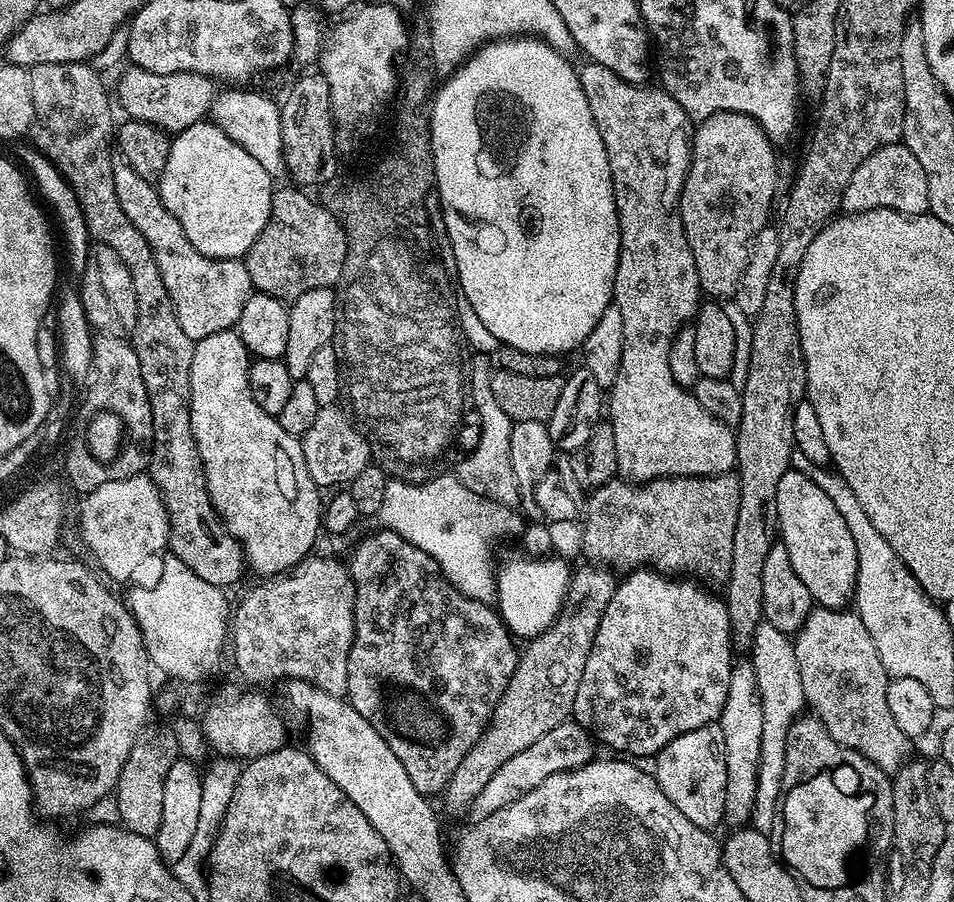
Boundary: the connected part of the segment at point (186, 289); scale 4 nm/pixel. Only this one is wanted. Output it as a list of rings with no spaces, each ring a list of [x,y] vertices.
[[[123,162],[114,163],[114,191],[118,193],[118,203],[130,222],[142,233],[142,238],[150,242],[150,250],[154,250],[154,260],[158,262],[158,270],[162,274],[162,282],[166,282],[166,290],[170,294],[170,302],[178,314],[178,326],[186,333],[186,338],[201,340],[210,334],[218,334],[235,329],[237,322],[242,318],[242,306],[254,291],[250,274],[243,259],[219,260],[210,258],[198,250],[194,250],[190,238],[186,238],[178,218],[170,214],[160,197],[160,189],[153,181],[142,178],[129,164]]]

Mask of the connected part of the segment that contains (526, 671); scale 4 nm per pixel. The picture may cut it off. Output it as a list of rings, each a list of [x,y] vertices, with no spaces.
[[[584,562],[577,572],[575,569],[571,573],[568,595],[564,598],[564,607],[560,609],[560,615],[545,632],[531,637],[525,643],[528,644],[525,648],[523,645],[516,661],[516,670],[506,686],[502,698],[494,706],[492,716],[484,727],[484,732],[478,738],[478,742],[474,742],[474,746],[470,746],[466,758],[462,758],[462,762],[458,762],[458,770],[454,770],[454,774],[448,780],[448,787],[444,789],[442,799],[448,803],[450,811],[460,812],[460,814],[467,813],[474,798],[478,798],[478,794],[482,794],[486,782],[490,782],[490,778],[494,778],[494,770],[499,770],[508,759],[514,758],[514,754],[518,754],[518,750],[526,750],[526,746],[534,746],[534,742],[538,742],[538,738],[542,738],[542,734],[546,734],[546,730],[554,730],[554,726],[565,723],[572,716],[574,698],[578,695],[578,682],[582,682],[582,670],[586,670],[586,658],[590,658],[594,634],[598,634],[598,622],[606,610],[606,602],[610,602],[610,598],[614,598],[617,583],[618,576],[613,569],[595,562]]]

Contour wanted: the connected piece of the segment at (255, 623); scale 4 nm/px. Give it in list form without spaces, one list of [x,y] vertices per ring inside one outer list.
[[[309,555],[300,561],[295,568],[279,578],[269,579],[267,582],[260,582],[257,588],[252,588],[244,596],[244,601],[240,605],[235,605],[234,611],[230,616],[230,656],[236,659],[236,668],[240,671],[240,676],[244,680],[249,680],[249,685],[260,686],[256,684],[268,684],[271,680],[281,680],[287,682],[290,680],[301,680],[307,684],[313,684],[318,690],[326,690],[326,694],[331,696],[343,697],[348,691],[348,659],[350,650],[354,642],[354,598],[356,591],[352,585],[352,576],[348,573],[347,567],[336,560],[327,560],[324,556]]]

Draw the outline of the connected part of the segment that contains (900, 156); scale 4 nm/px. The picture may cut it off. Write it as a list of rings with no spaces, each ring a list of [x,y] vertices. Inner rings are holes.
[[[904,143],[887,144],[858,164],[850,176],[850,182],[846,182],[840,206],[845,213],[889,208],[911,217],[923,216],[928,212],[926,174],[923,173],[918,158],[914,157]]]

